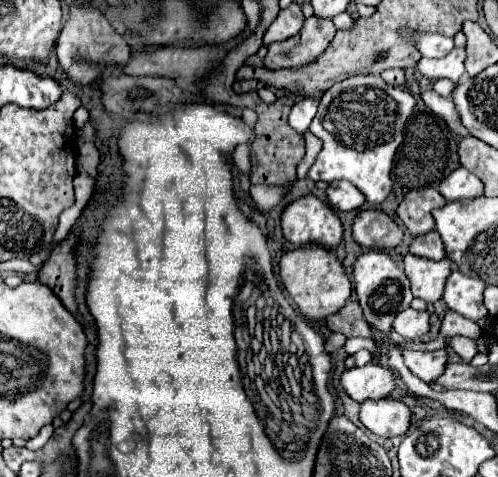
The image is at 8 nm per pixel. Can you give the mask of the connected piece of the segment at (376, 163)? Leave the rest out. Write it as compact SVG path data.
M352 76L344 82L334 84L320 100L318 106L318 114L314 116L312 124L310 124L310 132L316 134L322 142L324 148L318 154L314 166L310 168L308 176L312 180L324 180L324 182L334 182L334 180L348 180L352 182L370 204L380 204L388 198L388 194L392 192L392 178L390 178L390 170L394 164L394 156L398 146L404 140L404 124L408 120L408 116L412 114L416 106L414 96L408 90L396 88L386 84L380 76Z

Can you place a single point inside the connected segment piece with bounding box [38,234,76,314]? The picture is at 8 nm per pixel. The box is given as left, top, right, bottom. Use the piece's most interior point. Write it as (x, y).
(59, 273)

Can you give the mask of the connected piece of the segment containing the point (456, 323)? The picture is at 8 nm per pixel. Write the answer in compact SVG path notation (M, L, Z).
M448 312L442 320L442 325L440 328L440 334L430 340L430 342L418 342L416 350L440 350L440 348L446 348L448 346L448 340L454 338L454 336L464 336L464 338L478 338L482 332L478 328L476 322L456 314L456 312Z

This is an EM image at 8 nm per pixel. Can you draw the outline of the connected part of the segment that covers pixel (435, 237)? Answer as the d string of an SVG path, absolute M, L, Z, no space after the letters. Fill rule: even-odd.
M432 230L424 236L416 236L414 242L410 244L410 254L424 256L424 258L430 258L430 260L440 260L440 258L446 256L444 244L442 244L440 234L436 230Z

